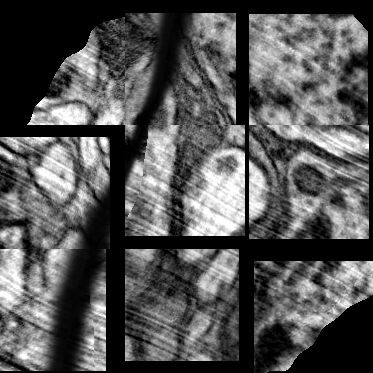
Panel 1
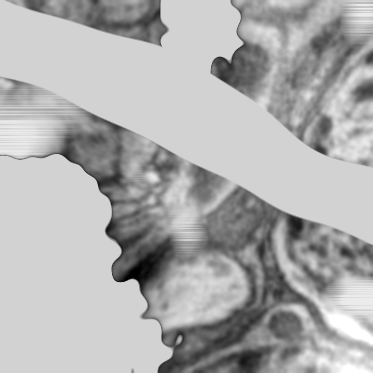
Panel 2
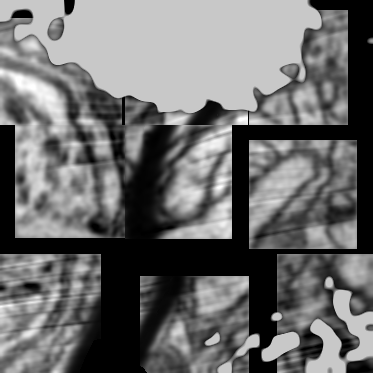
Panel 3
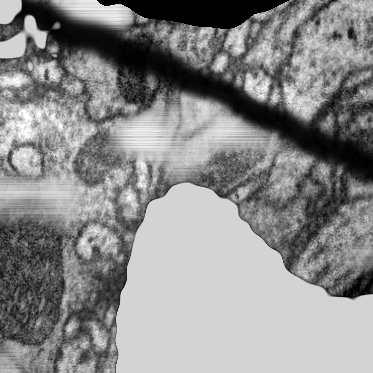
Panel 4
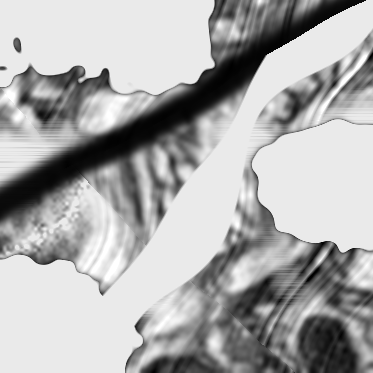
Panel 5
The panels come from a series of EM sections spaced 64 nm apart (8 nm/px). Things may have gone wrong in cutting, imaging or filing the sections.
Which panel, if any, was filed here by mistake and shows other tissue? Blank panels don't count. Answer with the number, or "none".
4

